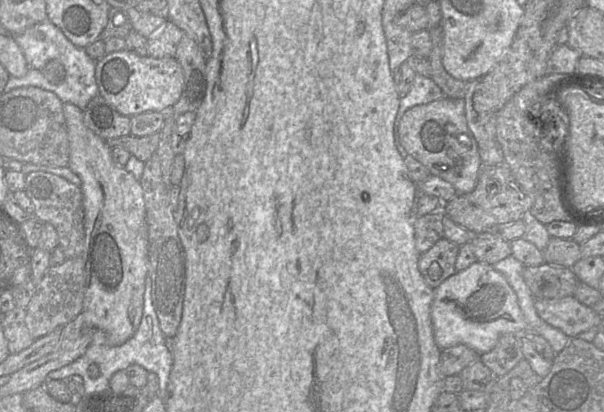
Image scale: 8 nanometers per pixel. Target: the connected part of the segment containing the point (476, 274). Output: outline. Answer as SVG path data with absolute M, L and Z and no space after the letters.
M479 261L434 289L430 315L434 340L440 350L464 344L482 355L492 350L503 334L526 334L526 321L514 290L492 265Z

